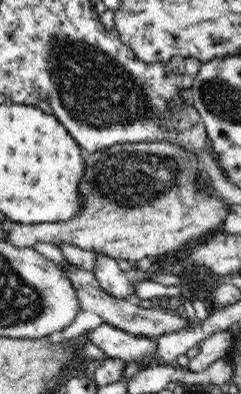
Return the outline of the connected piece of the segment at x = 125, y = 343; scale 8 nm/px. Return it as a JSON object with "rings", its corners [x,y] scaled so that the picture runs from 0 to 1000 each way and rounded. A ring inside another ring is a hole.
{"rings":[[[427,820],[357,843],[349,858],[419,883],[452,906],[573,919],[610,931],[685,926],[643,919],[651,865],[635,855],[544,850],[452,820]]]}

